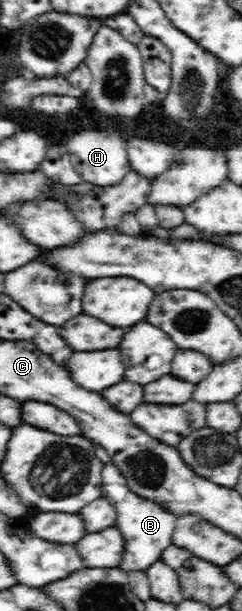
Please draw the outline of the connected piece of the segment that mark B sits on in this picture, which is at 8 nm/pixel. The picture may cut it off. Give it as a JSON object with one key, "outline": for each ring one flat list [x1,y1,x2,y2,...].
{"outline":[[111,462,105,464,101,492,102,497,107,498,117,508,115,525,121,529,121,534,128,541,128,545,125,546,124,561,118,567,126,572,135,571,135,569,146,570,157,559,162,559,163,550,173,541,178,516,169,508,165,508,165,505,131,492,127,479]]}

